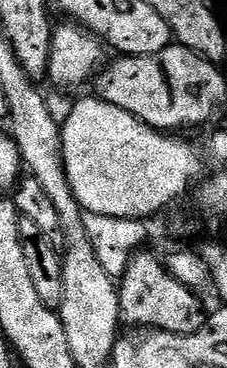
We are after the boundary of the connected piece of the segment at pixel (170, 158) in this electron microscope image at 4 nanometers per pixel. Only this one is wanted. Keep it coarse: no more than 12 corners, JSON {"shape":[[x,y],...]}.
{"shape":[[78,98],[61,125],[85,213],[149,220],[203,177],[192,143]]}

